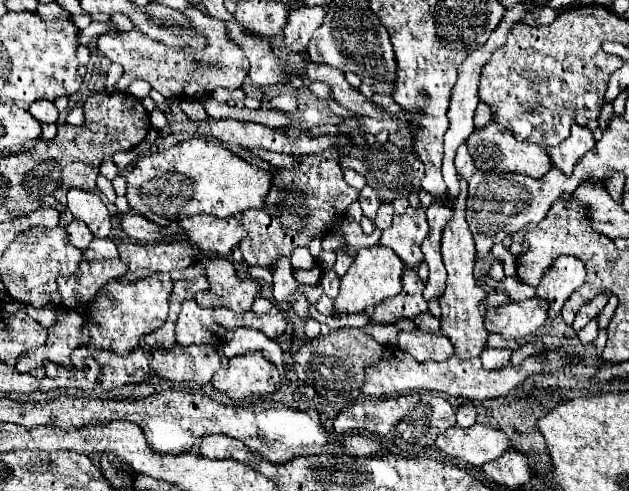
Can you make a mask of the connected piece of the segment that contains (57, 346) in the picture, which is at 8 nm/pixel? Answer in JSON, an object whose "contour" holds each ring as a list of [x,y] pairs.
{"contour":[[[60,310],[60,322],[52,328],[48,328],[46,344],[38,350],[38,354],[26,354],[26,362],[20,366],[20,360],[16,364],[18,372],[28,372],[28,368],[34,368],[34,356],[36,364],[40,362],[54,362],[64,368],[70,368],[70,354],[74,348],[84,346],[90,342],[90,330],[86,326],[86,320],[76,312],[64,312]]]}

